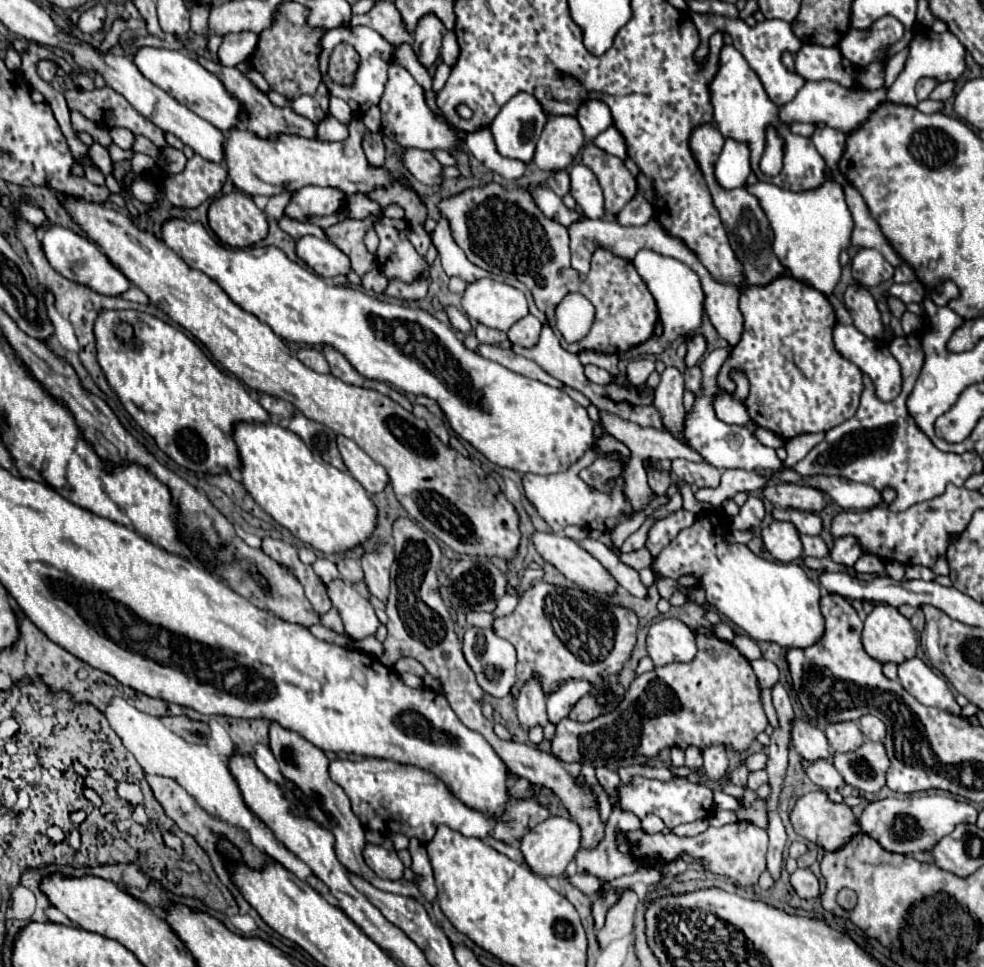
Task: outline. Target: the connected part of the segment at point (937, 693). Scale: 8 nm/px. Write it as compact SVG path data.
M913 657L899 665L899 681L903 689L911 693L919 703L939 707L953 715L961 713L961 707L949 691L949 685L939 675L935 675L919 657Z

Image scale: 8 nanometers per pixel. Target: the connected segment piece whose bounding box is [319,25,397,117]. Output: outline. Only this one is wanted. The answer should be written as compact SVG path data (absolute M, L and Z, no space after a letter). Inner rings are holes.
M347 25L347 27L339 27L339 29L325 31L323 37L321 37L321 41L319 41L319 47L321 47L321 53L319 53L319 71L321 71L323 83L327 85L327 89L335 97L341 97L343 101L347 101L347 105L351 107L351 111L353 111L355 117L361 117L369 107L373 107L373 105L379 103L379 99L385 93L385 85L387 85L387 69L395 61L395 49L397 49L397 45L389 43L387 39L383 39L371 27L351 27L351 25ZM341 41L349 43L359 53L359 67L355 71L353 85L339 85L327 73L327 69L329 69L329 57L333 53L335 45L339 45Z

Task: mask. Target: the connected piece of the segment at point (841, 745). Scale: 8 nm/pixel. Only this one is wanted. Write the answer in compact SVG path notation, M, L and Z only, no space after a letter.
M855 721L831 723L825 727L825 735L829 739L829 745L841 753L853 751L863 743L863 733L859 731L859 725Z

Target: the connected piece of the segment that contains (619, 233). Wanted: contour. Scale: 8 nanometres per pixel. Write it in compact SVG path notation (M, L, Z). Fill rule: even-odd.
M583 219L569 227L569 235L571 235L571 267L579 273L579 277L585 277L589 273L589 259L597 247L611 249L611 253L623 259L633 259L635 253L641 249L651 249L651 251L657 249L657 253L671 257L671 235L655 219L651 219L647 225L641 227L623 227L617 221L605 221L605 219L597 221Z

